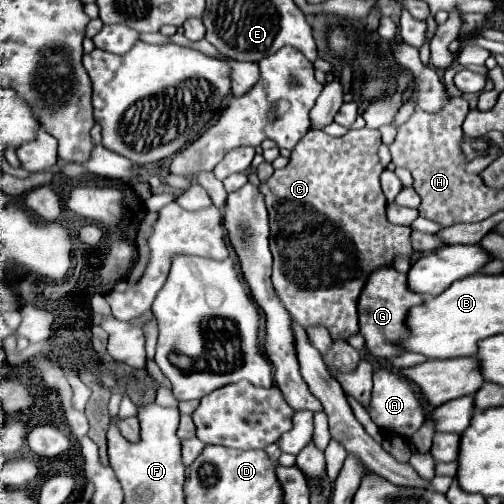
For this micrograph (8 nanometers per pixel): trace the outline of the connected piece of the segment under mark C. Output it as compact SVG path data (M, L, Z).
M368 127L348 129L344 137L330 137L324 131L308 131L296 151L290 155L290 163L284 169L274 171L274 175L260 185L270 213L274 289L296 323L302 327L322 325L328 329L334 341L346 341L358 333L356 305L368 275L380 267L392 267L398 255L416 257L410 243L412 229L392 225L386 219L386 197L378 181L380 173L384 171L378 159L380 145L380 131L372 131Z

